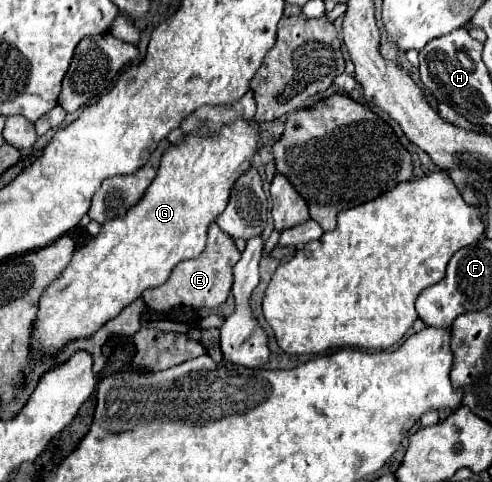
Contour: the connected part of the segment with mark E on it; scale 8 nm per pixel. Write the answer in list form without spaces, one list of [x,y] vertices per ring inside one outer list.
[[[216,222],[210,224],[208,228],[208,242],[204,252],[188,262],[180,262],[166,284],[158,286],[158,288],[148,288],[142,298],[146,302],[146,306],[150,306],[152,310],[170,310],[176,306],[188,306],[194,310],[216,310],[218,306],[222,306],[230,294],[232,288],[232,266],[238,262],[240,258],[240,250],[234,246],[234,240],[230,236],[224,236],[224,232],[218,228]]]

